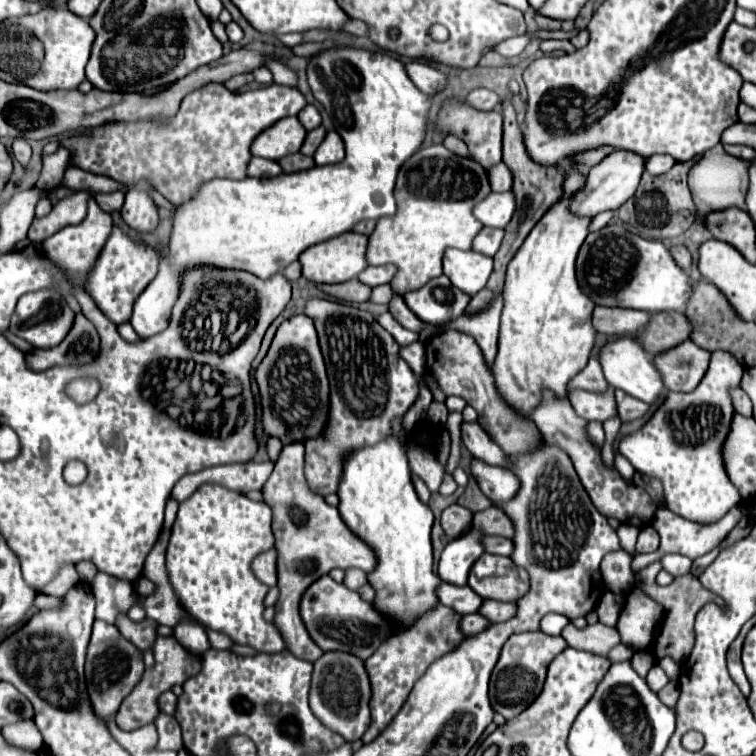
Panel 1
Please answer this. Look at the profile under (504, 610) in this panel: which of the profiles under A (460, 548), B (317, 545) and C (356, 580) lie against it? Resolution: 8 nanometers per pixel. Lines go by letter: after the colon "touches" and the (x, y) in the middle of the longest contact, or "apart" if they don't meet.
A: apart
B: apart
C: apart

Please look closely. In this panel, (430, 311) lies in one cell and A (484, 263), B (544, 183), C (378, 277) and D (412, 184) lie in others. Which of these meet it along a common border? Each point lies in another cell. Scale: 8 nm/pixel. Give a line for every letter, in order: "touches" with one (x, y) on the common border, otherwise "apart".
A: touches (455, 285)
B: touches (468, 304)
C: apart
D: touches (422, 285)

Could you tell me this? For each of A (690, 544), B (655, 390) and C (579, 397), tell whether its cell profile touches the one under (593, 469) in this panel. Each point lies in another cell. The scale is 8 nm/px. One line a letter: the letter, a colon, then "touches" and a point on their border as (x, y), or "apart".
A: touches (653, 516)
B: apart
C: touches (574, 410)

